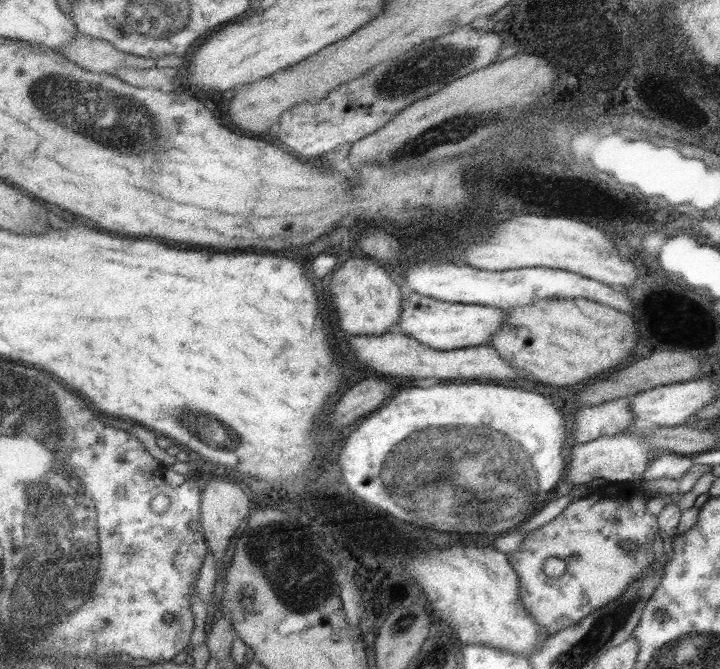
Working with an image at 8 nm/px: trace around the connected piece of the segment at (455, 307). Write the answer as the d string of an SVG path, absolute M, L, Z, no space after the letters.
M404 292L397 324L407 338L413 338L429 348L455 350L479 344L487 345L494 336L495 330L505 322L505 318L507 318L505 311L493 306L443 302L411 292L407 292L405 296Z

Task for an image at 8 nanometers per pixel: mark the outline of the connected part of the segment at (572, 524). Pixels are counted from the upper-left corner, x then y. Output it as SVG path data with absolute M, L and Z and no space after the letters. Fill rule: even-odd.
M607 482L602 484L597 492L568 504L567 508L548 524L526 534L523 543L519 543L515 552L506 554L509 565L519 577L517 595L525 611L535 619L541 629L545 629L548 637L567 625L579 622L586 614L621 596L625 587L635 581L652 562L654 549L651 543L658 532L658 525L656 516L646 512L645 504L649 499L648 495L639 491L632 483ZM551 556L561 558L567 566L567 572L563 572L563 576L559 578L549 578L543 574L543 562Z

